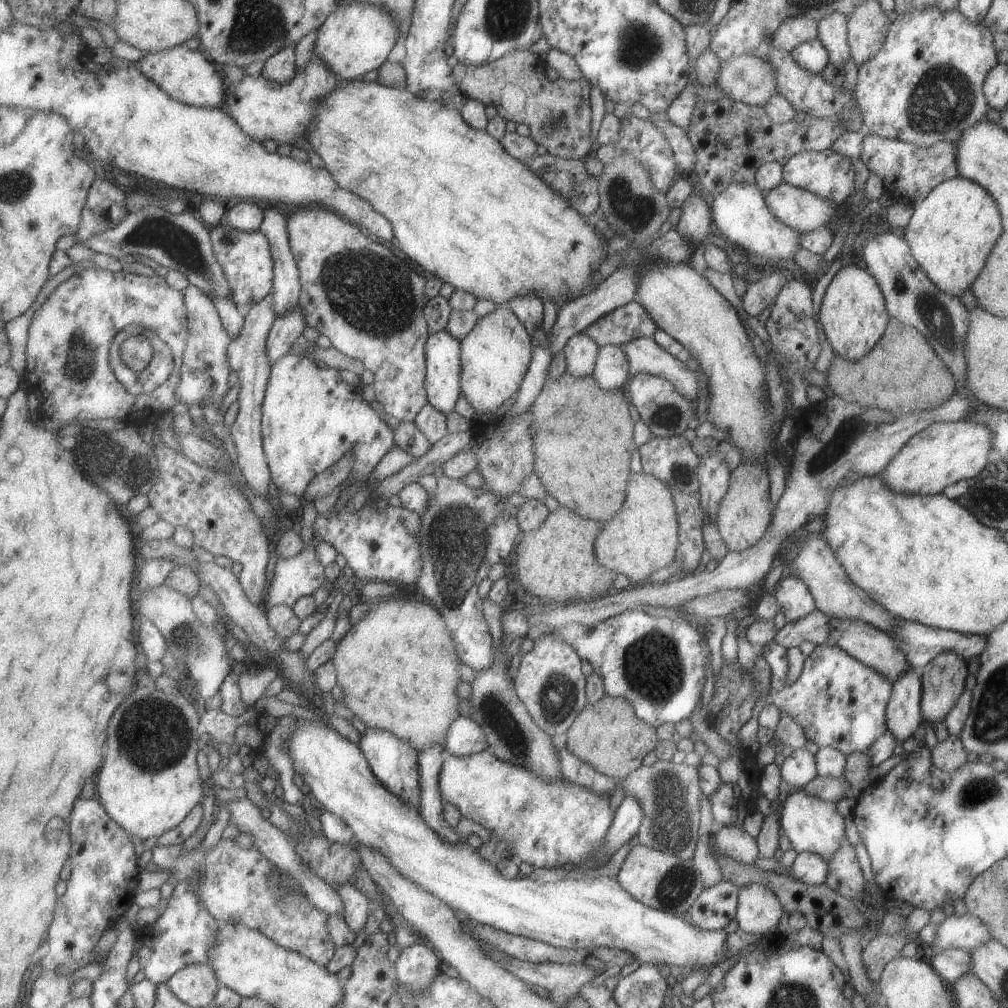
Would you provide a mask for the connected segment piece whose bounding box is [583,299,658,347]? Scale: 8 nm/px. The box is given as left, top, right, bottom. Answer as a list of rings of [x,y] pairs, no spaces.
[[[635,299],[597,318],[583,332],[597,346],[617,345],[637,338],[652,338],[657,325]]]

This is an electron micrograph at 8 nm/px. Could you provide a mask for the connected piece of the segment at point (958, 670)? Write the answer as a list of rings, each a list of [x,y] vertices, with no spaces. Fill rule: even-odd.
[[[941,652],[918,670],[921,681],[922,721],[925,726],[935,727],[945,720],[957,698],[963,694],[967,666],[953,652]]]

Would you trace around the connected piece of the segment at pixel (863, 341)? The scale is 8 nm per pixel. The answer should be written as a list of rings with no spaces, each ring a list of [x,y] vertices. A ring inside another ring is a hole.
[[[853,262],[843,263],[843,268],[835,273],[824,291],[818,312],[818,321],[834,356],[847,362],[863,358],[875,346],[885,332],[889,317],[877,282],[866,269],[859,268]]]

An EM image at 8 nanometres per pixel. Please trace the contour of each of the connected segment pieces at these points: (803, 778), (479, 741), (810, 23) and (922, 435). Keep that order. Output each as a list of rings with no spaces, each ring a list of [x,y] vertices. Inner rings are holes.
[[[796,748],[784,758],[780,777],[786,790],[796,790],[816,775],[816,757],[806,749]]]
[[[470,717],[457,718],[447,732],[446,755],[473,756],[490,750],[489,738],[485,730]]]
[[[793,16],[781,22],[777,32],[769,43],[779,50],[793,50],[805,40],[811,40],[817,36],[817,21],[809,16]]]
[[[965,419],[936,422],[913,434],[887,462],[880,477],[895,494],[939,494],[949,484],[979,475],[987,464],[989,450],[991,432],[987,426]]]

